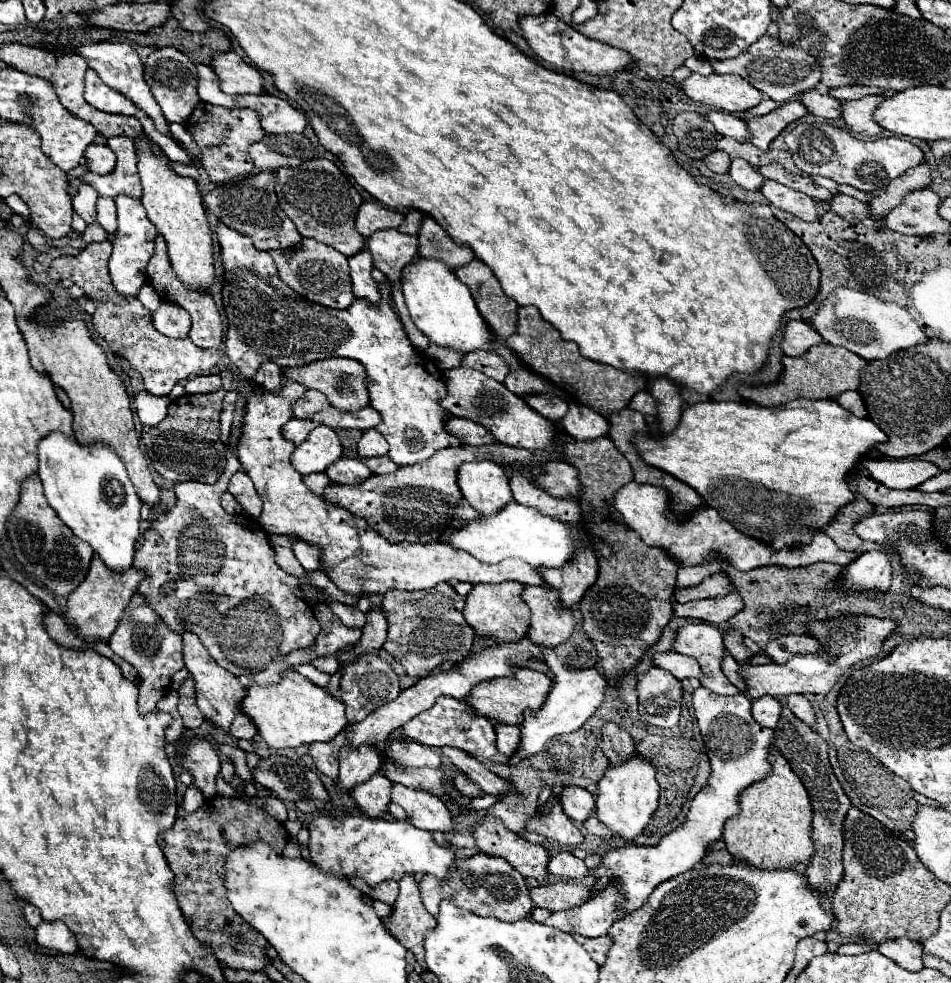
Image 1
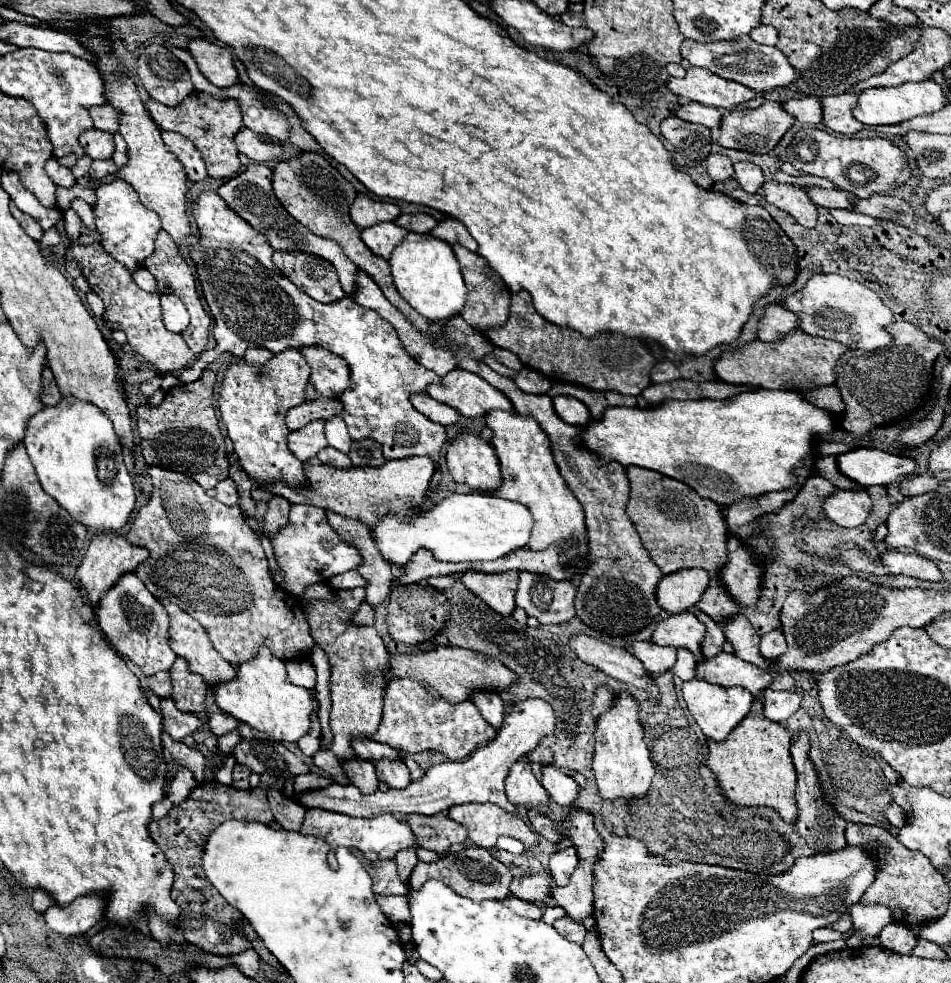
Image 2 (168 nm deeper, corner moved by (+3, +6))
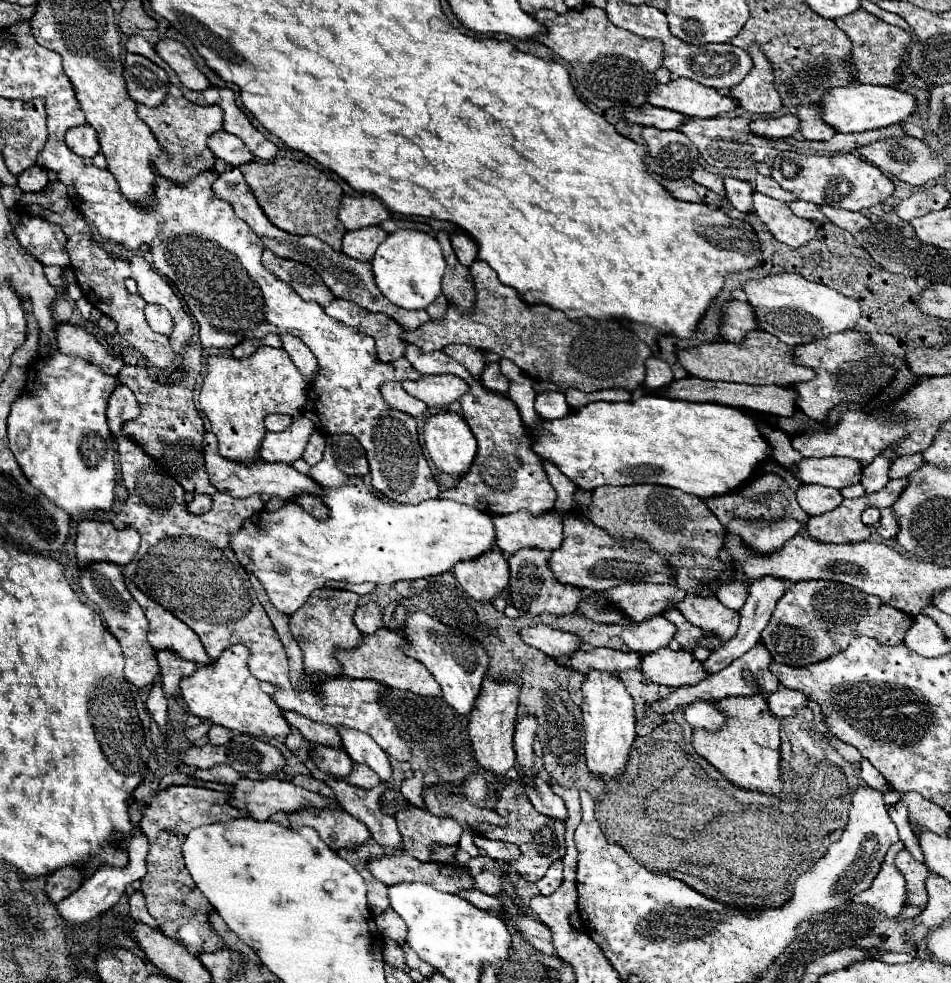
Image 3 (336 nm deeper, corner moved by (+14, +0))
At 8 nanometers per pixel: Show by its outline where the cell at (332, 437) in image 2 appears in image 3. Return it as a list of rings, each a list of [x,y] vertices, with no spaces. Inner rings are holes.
[[[326,436],[324,458],[310,470],[310,476],[324,488],[322,502],[328,506],[328,520],[316,520],[312,514],[304,512],[298,504],[284,504],[280,510],[268,514],[258,512],[244,520],[240,530],[230,536],[232,548],[246,570],[250,570],[264,586],[270,602],[282,614],[294,614],[308,596],[322,588],[328,580],[340,580],[350,584],[374,582],[374,584],[394,584],[400,580],[430,578],[436,574],[450,572],[458,562],[476,560],[484,552],[492,550],[496,544],[496,528],[492,516],[454,500],[426,500],[422,504],[390,504],[374,494],[374,488],[362,478],[346,476],[336,468],[332,458],[332,440]]]

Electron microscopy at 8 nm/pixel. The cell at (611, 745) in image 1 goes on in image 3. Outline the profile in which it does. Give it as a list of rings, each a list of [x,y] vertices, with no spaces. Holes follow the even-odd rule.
[[[574,672],[574,674],[570,676],[568,683],[570,698],[579,707],[582,705],[582,688],[580,688],[580,686],[582,686],[582,682],[584,682],[584,674]],[[576,674],[578,674],[578,676],[576,676]]]

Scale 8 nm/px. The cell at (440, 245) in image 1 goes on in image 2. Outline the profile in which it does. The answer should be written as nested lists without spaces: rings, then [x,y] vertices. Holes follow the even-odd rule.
[[[447,218],[447,220],[439,222],[439,224],[431,230],[431,234],[433,234],[435,238],[441,238],[441,240],[449,242],[449,244],[459,242],[461,246],[465,246],[465,248],[471,250],[471,252],[477,250],[477,242],[473,240],[473,236],[471,236],[471,234],[467,232],[467,228],[465,228],[459,220],[455,220],[455,218]]]

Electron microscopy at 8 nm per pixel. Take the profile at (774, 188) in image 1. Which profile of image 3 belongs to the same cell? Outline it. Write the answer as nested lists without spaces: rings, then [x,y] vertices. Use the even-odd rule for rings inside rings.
[[[754,192],[754,212],[768,226],[774,238],[792,248],[798,248],[816,236],[816,226],[806,218],[794,216],[790,206],[782,200]]]

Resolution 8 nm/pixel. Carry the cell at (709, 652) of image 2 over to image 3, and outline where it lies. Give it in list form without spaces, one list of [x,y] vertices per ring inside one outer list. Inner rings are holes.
[[[672,608],[672,612],[668,612],[668,616],[664,616],[664,618],[668,618],[672,624],[678,626],[678,632],[674,638],[680,642],[680,646],[684,650],[694,650],[696,644],[700,640],[704,640],[704,636],[706,636],[706,632],[702,628],[692,626],[688,620],[684,620],[684,616],[680,612],[676,612],[676,608]]]

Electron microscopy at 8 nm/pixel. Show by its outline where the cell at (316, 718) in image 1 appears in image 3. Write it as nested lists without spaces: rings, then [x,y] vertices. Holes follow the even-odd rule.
[[[244,644],[226,648],[222,656],[212,662],[212,666],[198,668],[190,678],[184,678],[180,684],[182,700],[194,716],[212,724],[268,740],[286,738],[290,734],[290,726],[284,720],[280,706],[270,694],[260,690],[260,680],[256,680],[256,676],[248,670],[248,654],[250,652]]]

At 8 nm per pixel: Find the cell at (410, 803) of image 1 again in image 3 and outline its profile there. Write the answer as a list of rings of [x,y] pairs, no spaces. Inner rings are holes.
[[[340,728],[340,736],[344,740],[346,754],[356,764],[370,766],[378,774],[380,780],[392,778],[392,764],[390,764],[388,754],[382,748],[378,748],[378,744],[368,734],[362,734],[350,728]]]

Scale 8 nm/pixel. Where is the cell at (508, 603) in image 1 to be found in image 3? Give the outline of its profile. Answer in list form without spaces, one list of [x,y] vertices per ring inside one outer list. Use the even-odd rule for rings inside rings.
[[[498,548],[486,552],[484,556],[480,556],[480,560],[456,564],[452,572],[458,584],[480,604],[492,602],[494,598],[502,596],[510,582],[508,560]]]

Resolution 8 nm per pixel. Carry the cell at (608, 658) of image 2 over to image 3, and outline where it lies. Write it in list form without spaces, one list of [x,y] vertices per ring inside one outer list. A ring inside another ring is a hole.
[[[532,626],[532,628],[524,628],[522,630],[522,640],[538,650],[542,650],[544,654],[556,658],[556,660],[568,660],[572,658],[572,654],[582,646],[582,638],[570,632],[560,632],[560,630],[552,630],[550,626]]]

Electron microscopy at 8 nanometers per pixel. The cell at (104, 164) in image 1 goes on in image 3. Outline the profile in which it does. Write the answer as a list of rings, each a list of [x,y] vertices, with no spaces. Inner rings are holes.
[[[90,124],[70,128],[66,132],[66,146],[82,158],[94,158],[100,152],[96,130]]]

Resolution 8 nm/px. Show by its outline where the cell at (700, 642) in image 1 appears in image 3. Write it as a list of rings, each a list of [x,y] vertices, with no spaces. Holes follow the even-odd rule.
[[[656,616],[656,620],[646,620],[646,622],[628,626],[622,632],[622,640],[626,642],[626,646],[630,650],[648,654],[648,652],[666,648],[670,644],[670,640],[674,638],[676,630],[678,628],[672,622],[668,622],[664,616]]]

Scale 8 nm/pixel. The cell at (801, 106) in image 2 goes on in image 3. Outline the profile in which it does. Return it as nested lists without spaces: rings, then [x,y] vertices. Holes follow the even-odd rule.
[[[784,114],[776,118],[760,118],[752,122],[752,132],[768,138],[790,138],[800,130],[800,118],[796,114]]]

